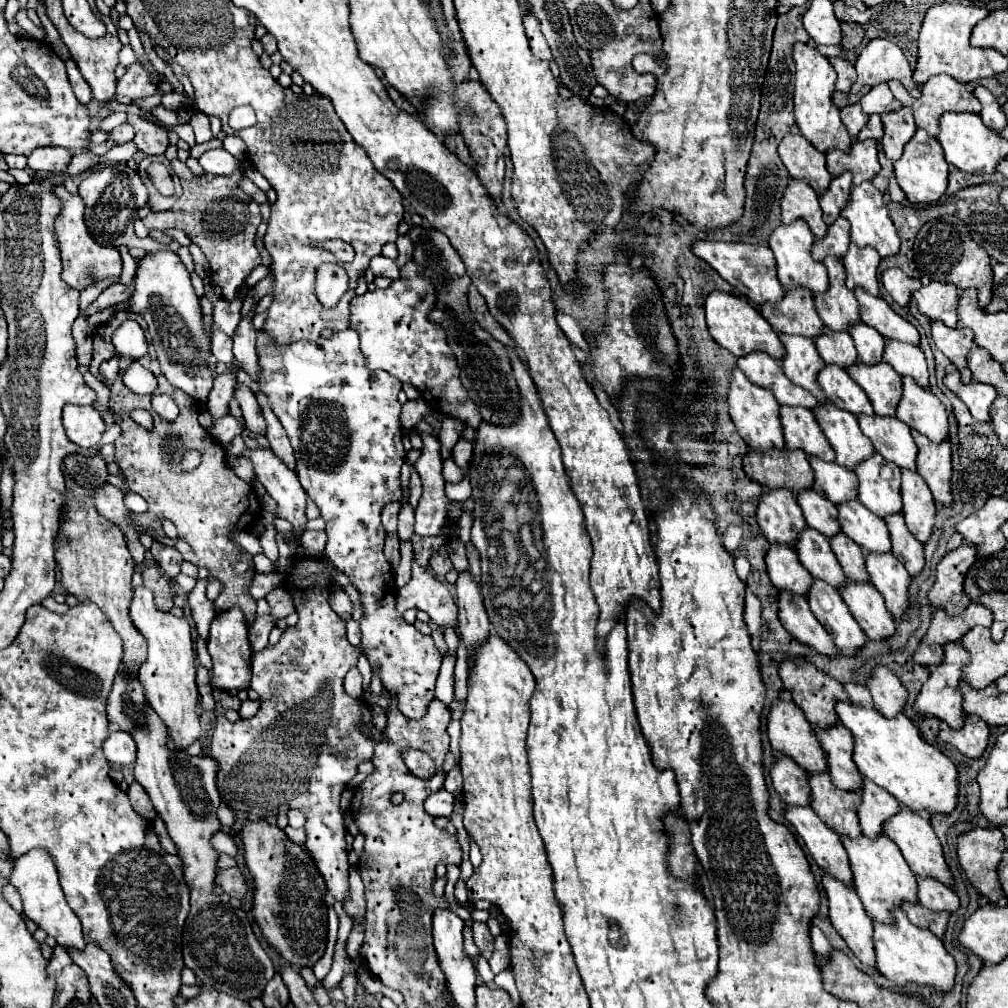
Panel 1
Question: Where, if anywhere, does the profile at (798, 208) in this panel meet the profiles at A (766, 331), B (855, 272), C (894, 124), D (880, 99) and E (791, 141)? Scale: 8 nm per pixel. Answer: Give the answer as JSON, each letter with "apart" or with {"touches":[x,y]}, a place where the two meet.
{"A":"apart","B":"apart","C":"apart","D":"apart","E":{"touches":[808,184]}}

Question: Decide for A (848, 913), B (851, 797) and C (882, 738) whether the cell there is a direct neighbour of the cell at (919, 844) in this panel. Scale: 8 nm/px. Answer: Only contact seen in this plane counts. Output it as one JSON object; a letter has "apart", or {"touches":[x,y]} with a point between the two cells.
{"A":"apart","B":"apart","C":{"touches":[914,811]}}

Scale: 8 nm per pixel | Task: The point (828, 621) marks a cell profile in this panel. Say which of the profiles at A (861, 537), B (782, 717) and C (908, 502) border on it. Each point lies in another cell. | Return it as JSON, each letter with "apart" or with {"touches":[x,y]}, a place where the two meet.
{"A":"apart","B":"apart","C":"apart"}

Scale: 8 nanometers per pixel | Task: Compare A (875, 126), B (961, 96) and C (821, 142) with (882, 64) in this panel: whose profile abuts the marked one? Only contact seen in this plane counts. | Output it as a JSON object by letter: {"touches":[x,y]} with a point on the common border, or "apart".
{"A":"apart","B":{"touches":[906,88]},"C":"apart"}

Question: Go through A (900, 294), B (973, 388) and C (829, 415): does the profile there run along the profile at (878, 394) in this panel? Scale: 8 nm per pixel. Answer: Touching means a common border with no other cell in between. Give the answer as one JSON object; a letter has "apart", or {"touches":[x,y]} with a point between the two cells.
{"A":"apart","B":"apart","C":"apart"}

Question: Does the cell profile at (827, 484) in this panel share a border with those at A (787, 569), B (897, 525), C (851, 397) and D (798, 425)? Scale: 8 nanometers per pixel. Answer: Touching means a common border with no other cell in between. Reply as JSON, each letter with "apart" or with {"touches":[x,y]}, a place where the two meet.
{"A":"apart","B":"apart","C":"apart","D":{"touches":[821,458]}}

